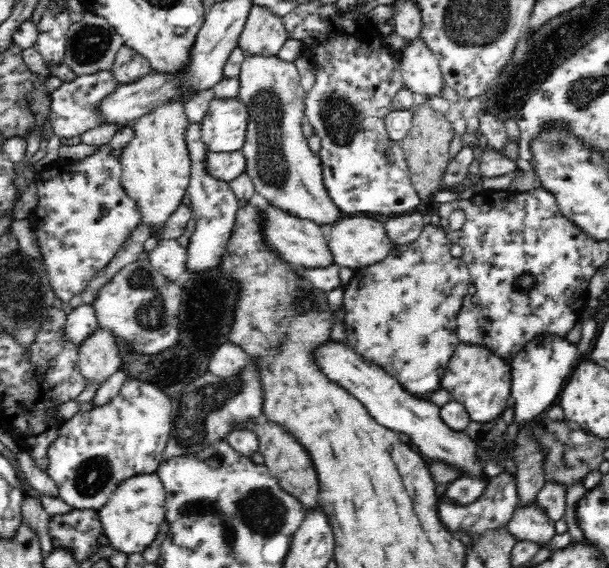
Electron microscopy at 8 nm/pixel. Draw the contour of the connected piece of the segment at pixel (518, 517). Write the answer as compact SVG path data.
M536 501L517 507L508 523L508 530L519 540L547 543L555 535L555 522L538 506Z

